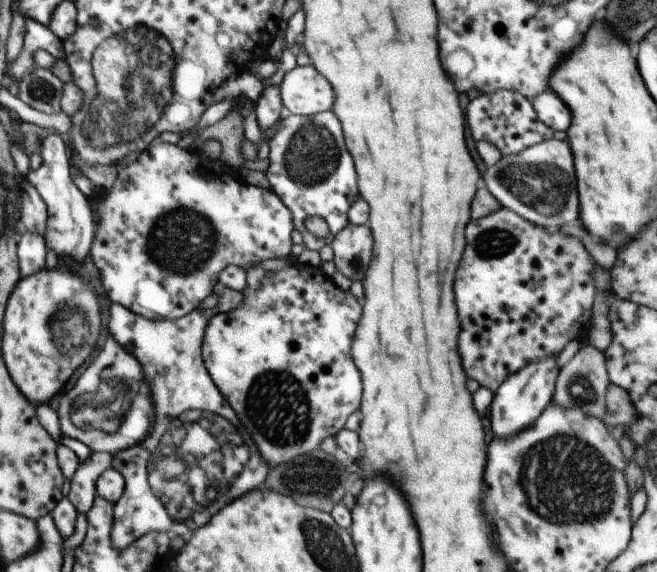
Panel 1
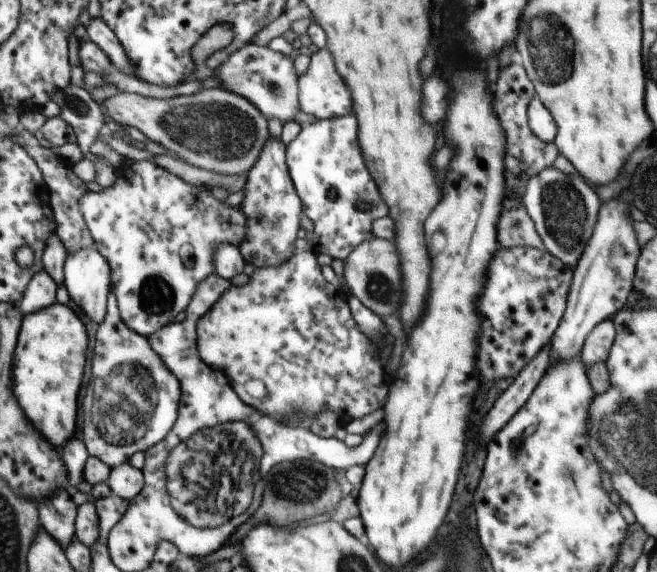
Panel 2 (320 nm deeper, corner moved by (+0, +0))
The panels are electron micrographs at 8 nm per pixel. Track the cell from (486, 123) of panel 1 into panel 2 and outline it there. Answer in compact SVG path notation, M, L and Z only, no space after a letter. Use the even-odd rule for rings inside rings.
M510 63L499 68L498 84L494 94L494 110L499 116L501 125L508 136L507 154L504 164L510 174L516 174L520 180L528 180L539 175L546 167L552 167L559 152L555 143L545 143L537 137L528 126L527 108L531 100L536 97L535 86L528 78L525 68L521 64Z

